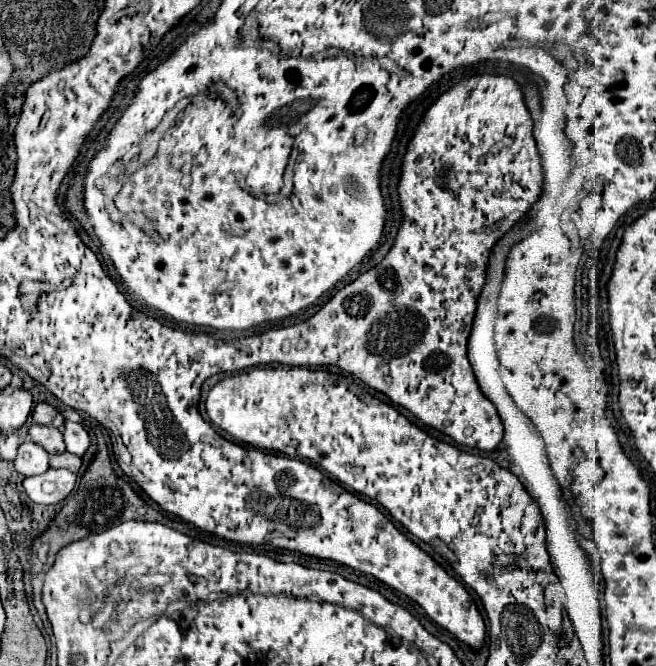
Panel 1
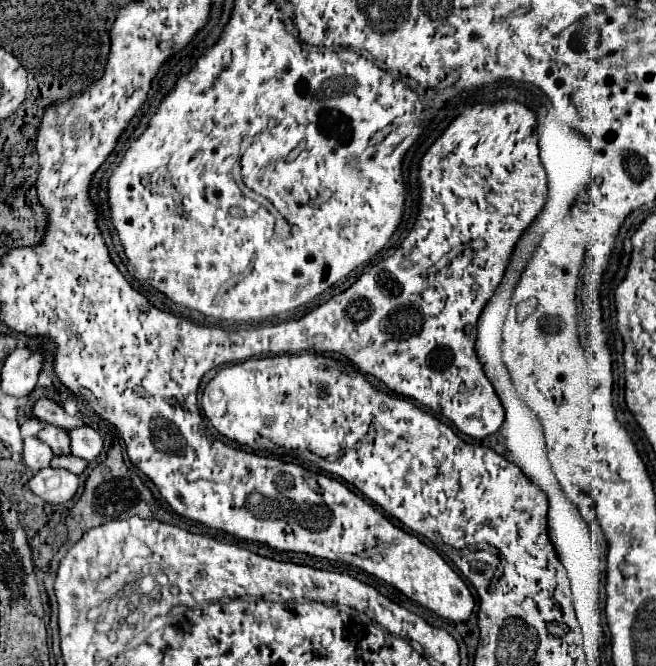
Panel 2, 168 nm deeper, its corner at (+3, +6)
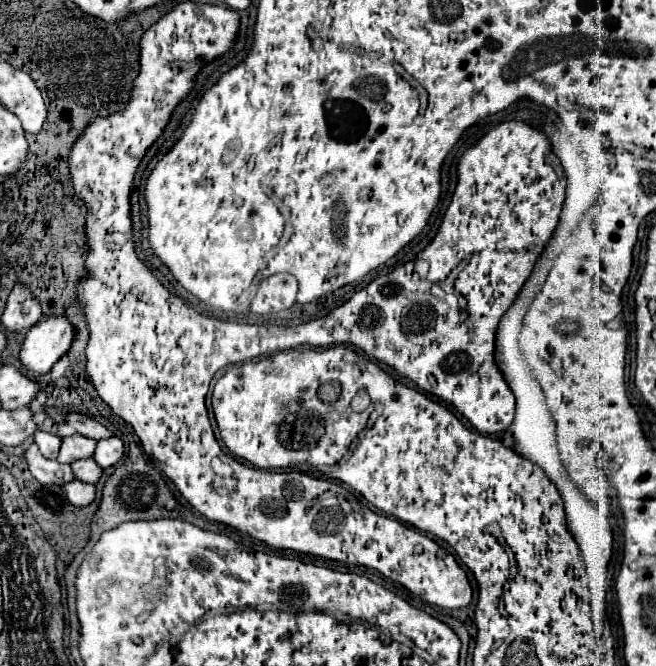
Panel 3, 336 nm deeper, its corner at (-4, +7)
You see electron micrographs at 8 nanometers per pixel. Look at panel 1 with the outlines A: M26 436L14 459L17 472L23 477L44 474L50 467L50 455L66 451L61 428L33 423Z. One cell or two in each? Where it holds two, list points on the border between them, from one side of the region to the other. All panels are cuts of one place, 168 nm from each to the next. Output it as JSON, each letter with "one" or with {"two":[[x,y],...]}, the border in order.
{"A":{"two":[[26,437],[38,443],[49,455]]}}

